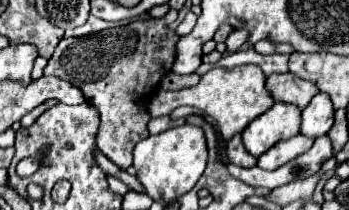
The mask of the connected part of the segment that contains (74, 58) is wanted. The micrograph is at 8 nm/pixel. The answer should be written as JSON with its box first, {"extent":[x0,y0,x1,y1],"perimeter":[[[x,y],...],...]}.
{"extent":[44,19,178,167],"perimeter":[[[144,19],[86,37],[62,39],[44,67],[44,75],[54,75],[76,85],[84,91],[86,101],[98,109],[100,127],[96,145],[118,167],[130,167],[134,145],[148,137],[146,123],[150,115],[138,107],[136,97],[152,95],[160,79],[170,73],[176,41],[178,35],[168,29],[166,19]]]}

